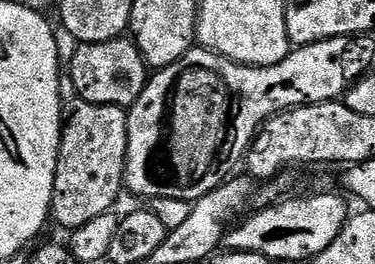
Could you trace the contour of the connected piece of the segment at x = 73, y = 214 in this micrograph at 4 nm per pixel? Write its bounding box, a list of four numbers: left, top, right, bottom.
[50,102,127,230]

